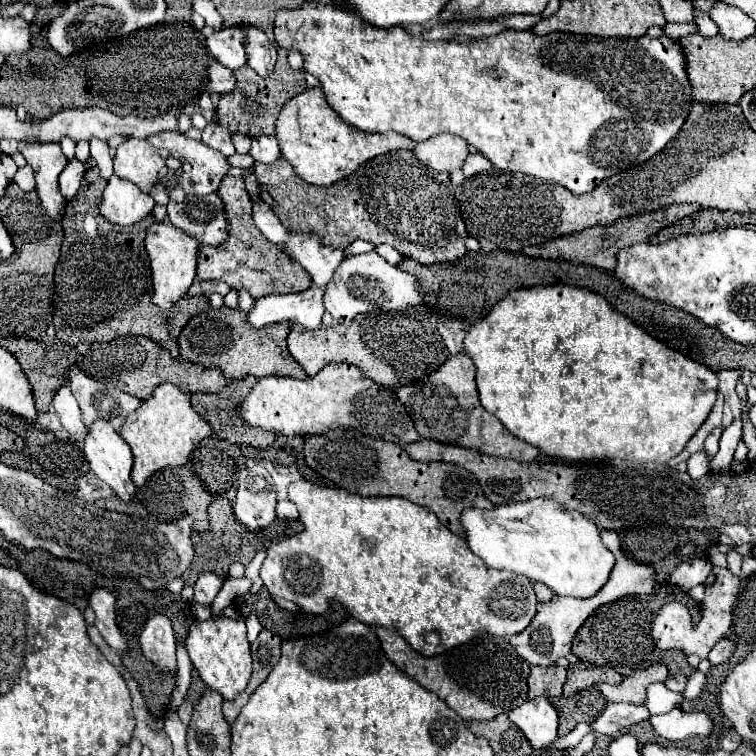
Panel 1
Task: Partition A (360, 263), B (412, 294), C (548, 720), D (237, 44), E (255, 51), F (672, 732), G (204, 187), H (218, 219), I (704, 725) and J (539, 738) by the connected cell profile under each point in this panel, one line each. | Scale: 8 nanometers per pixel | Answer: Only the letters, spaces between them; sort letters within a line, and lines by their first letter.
A B
C J
D
E
F I
G
H

